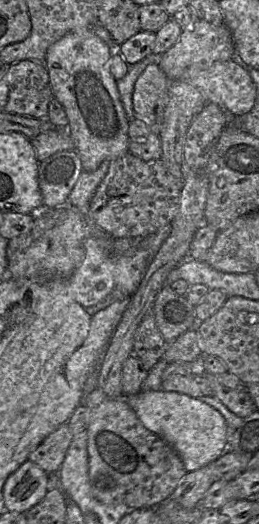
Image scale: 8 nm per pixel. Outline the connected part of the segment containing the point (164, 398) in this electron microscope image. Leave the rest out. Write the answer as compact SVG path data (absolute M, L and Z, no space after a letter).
M141 390L126 396L142 424L163 438L180 456L185 470L198 470L221 457L227 449L231 431L223 415L205 402L189 395L160 390Z

